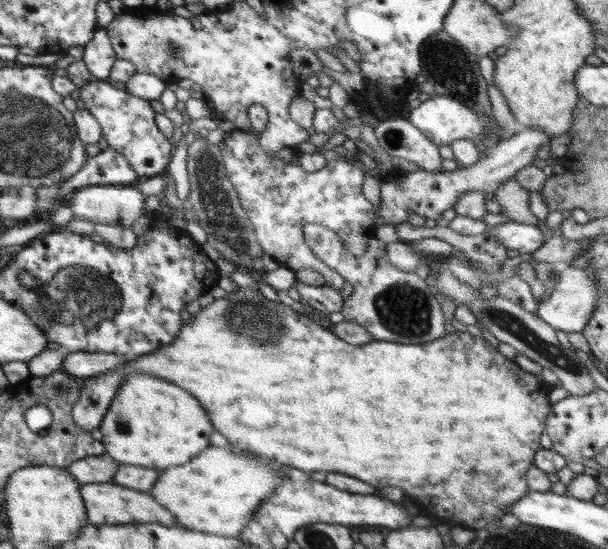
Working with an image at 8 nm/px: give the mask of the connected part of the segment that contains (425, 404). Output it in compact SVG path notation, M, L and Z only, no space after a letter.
M239 287L236 291L228 292L227 297L217 298L203 306L200 312L192 316L191 322L181 325L175 340L167 346L146 355L138 355L125 362L123 366L114 371L103 373L99 376L80 378L82 389L79 398L74 404L73 417L75 424L91 432L99 428L108 407L114 401L118 388L130 372L142 372L151 374L157 378L163 378L167 382L177 384L179 388L187 390L191 396L195 396L201 406L207 410L207 416L213 428L220 432L233 446L240 451L248 451L265 457L265 459L277 460L281 464L299 468L303 472L341 472L351 474L375 488L385 486L397 486L405 490L409 498L419 502L421 510L429 514L429 518L435 518L434 524L448 524L451 527L462 526L478 533L484 533L490 524L493 524L501 516L505 516L508 506L516 500L523 498L529 491L527 482L527 469L533 466L536 451L541 449L539 438L543 430L546 430L546 418L551 412L549 391L555 384L547 382L537 375L523 371L515 360L503 356L497 348L483 337L475 337L470 333L459 331L449 333L443 338L425 344L399 344L388 340L374 339L365 346L353 346L347 344L341 338L337 338L323 321L315 322L302 314L297 313L289 306L275 303L267 299L259 291L253 291L250 287Z

